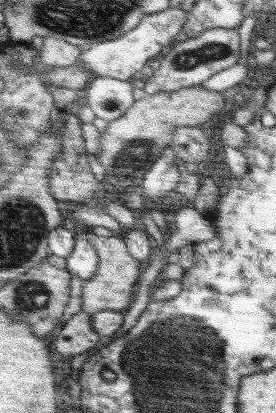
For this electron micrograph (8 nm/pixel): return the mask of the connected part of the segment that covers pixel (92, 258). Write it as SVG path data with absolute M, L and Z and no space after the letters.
M77 232L75 247L66 257L67 267L64 273L67 277L76 275L81 281L93 279L97 273L98 255L94 246L88 241L86 233Z

